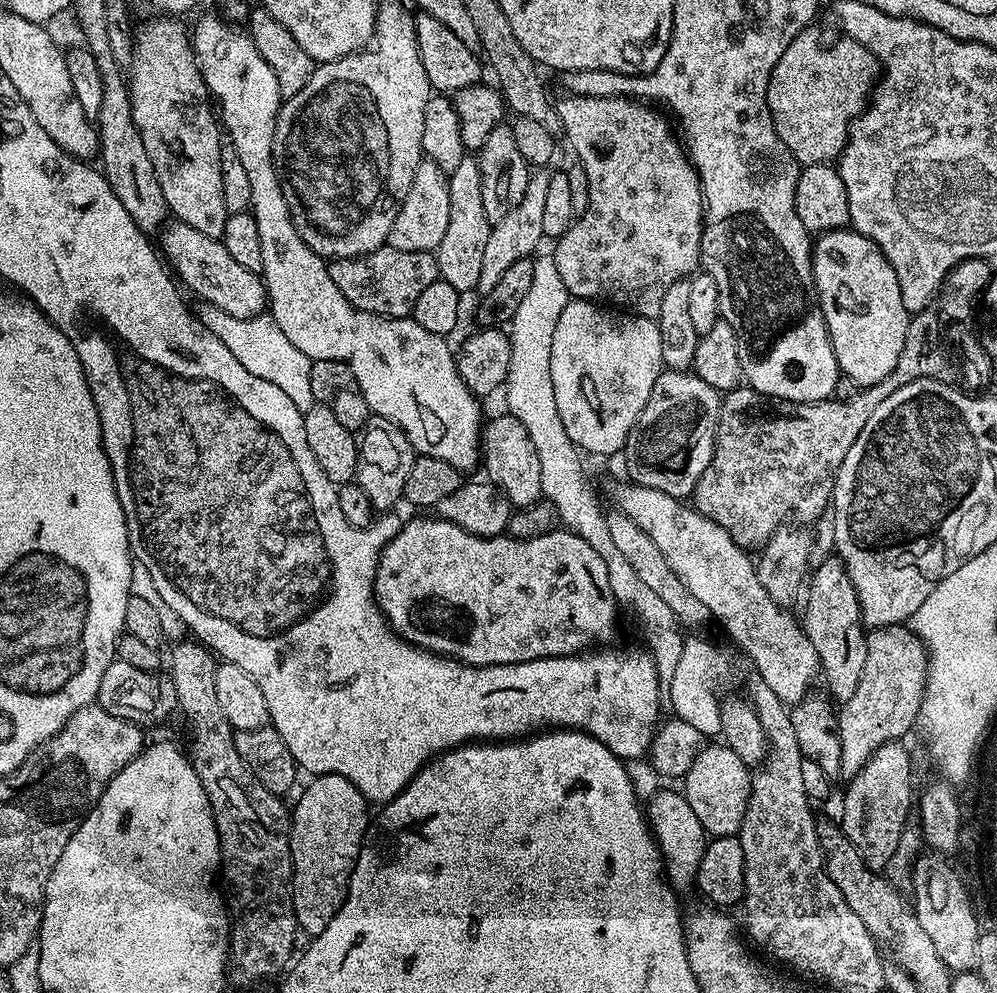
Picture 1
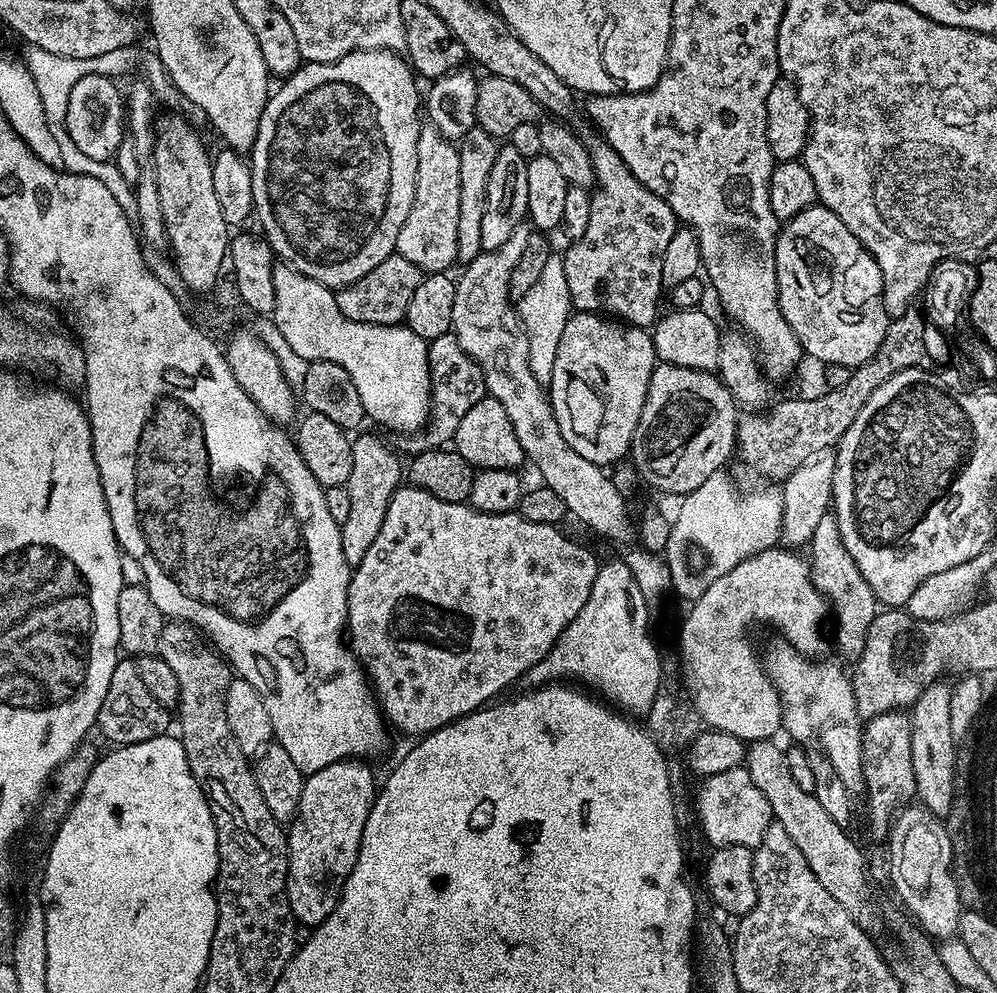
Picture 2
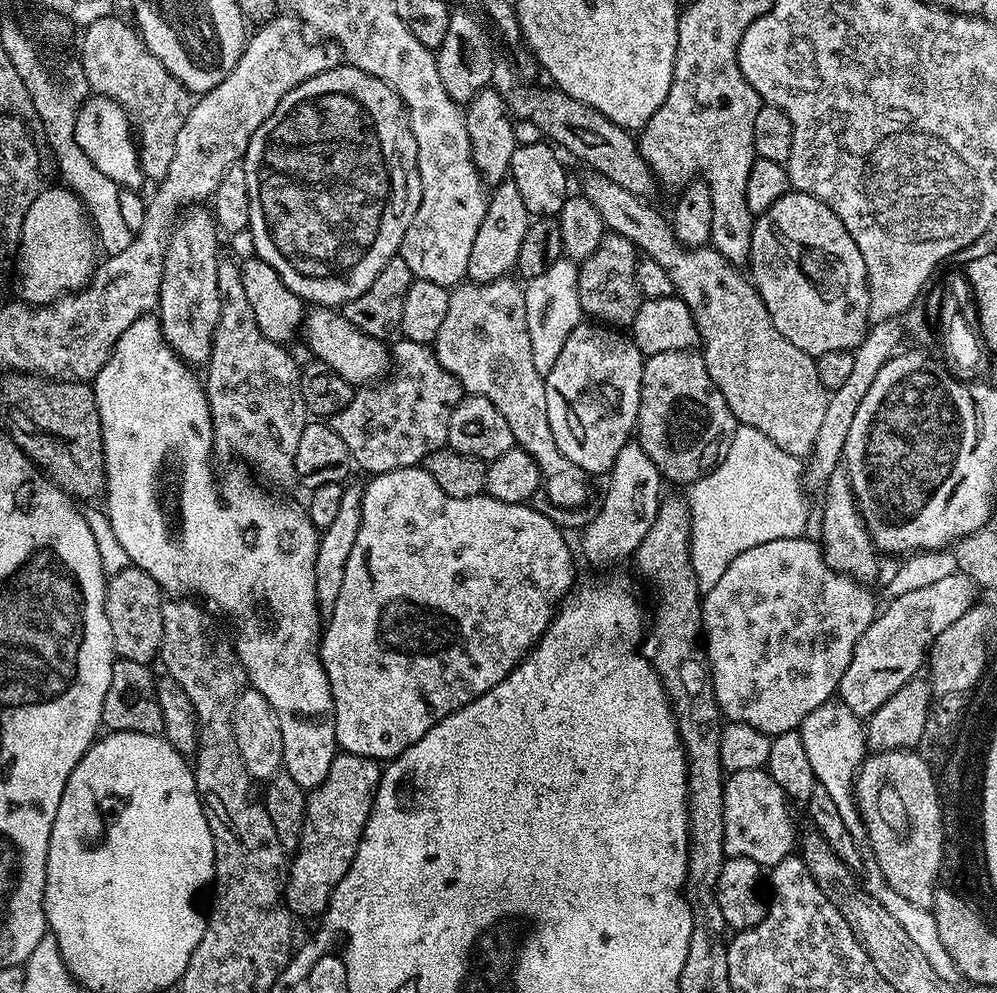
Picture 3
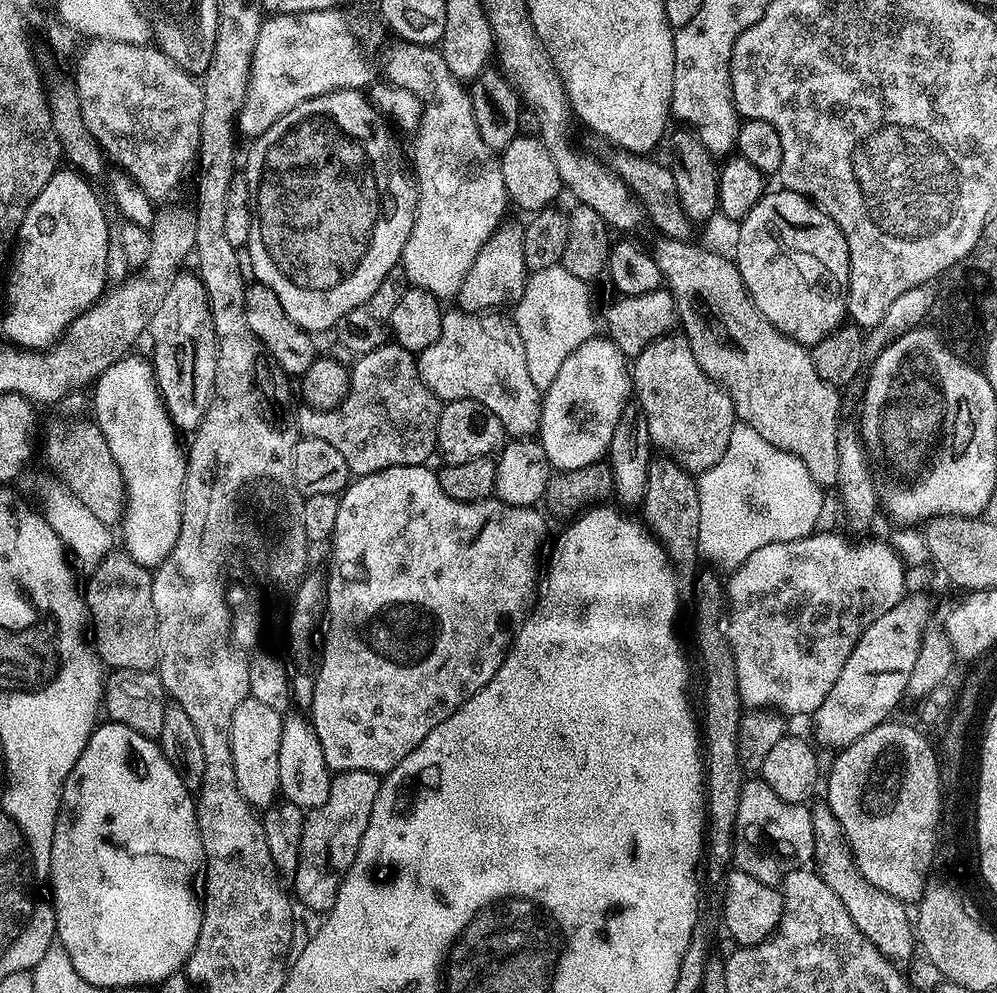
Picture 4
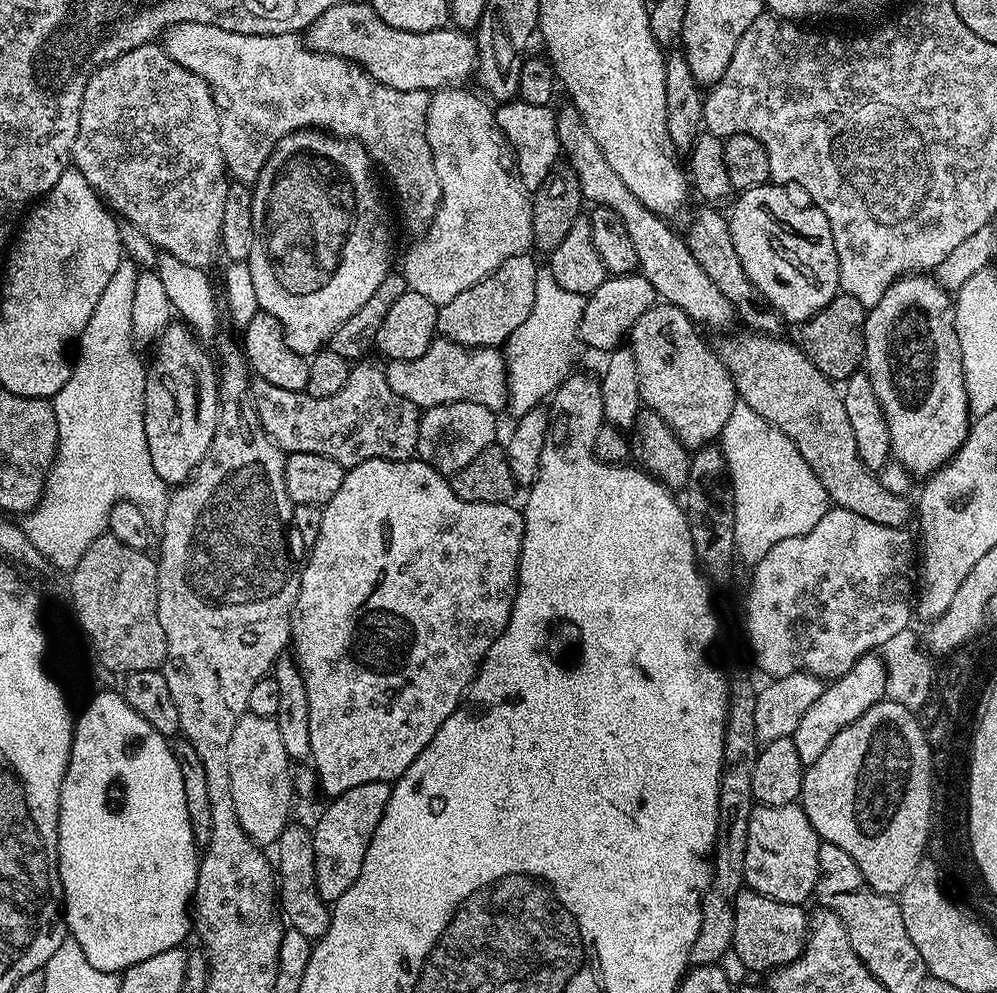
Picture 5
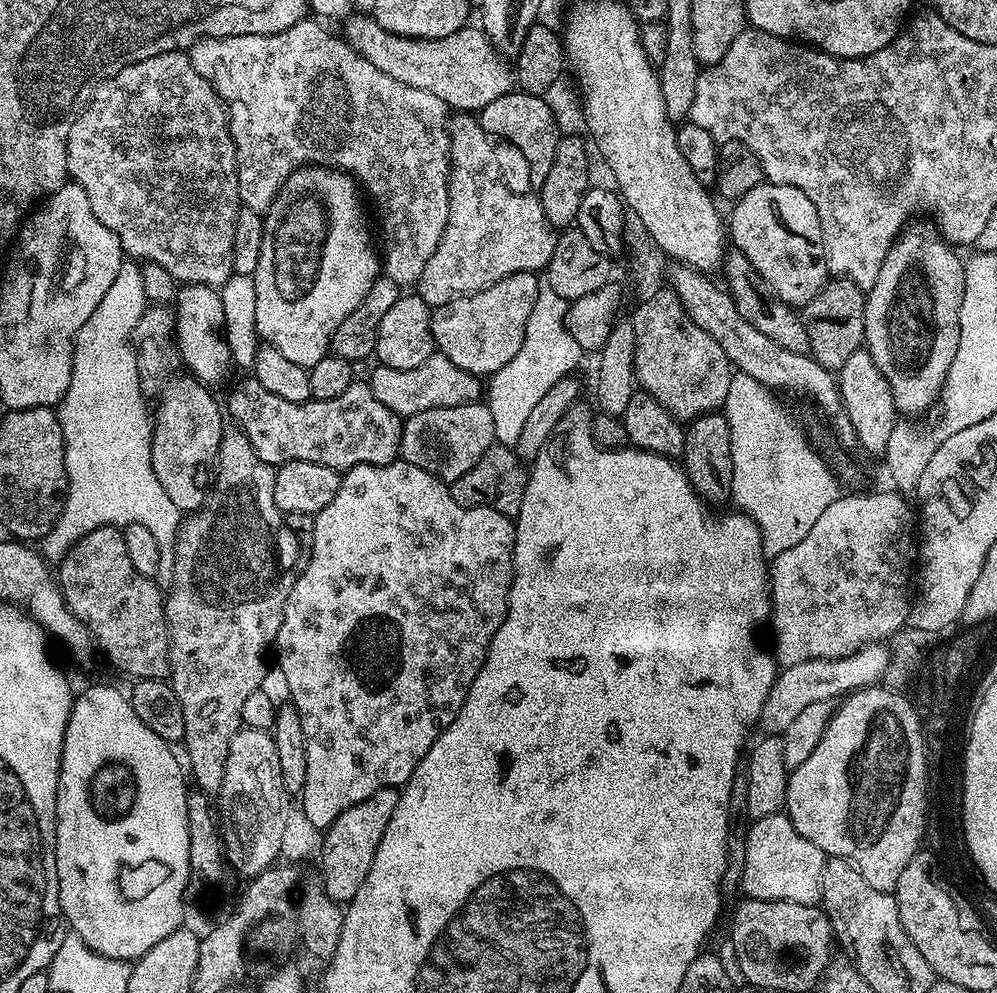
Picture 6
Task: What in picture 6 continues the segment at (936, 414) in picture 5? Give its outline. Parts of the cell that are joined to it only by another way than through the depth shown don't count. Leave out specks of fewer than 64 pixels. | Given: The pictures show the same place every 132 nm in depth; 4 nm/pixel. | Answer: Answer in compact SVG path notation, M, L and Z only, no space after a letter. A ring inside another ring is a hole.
M912 224L893 240L882 270L874 286L867 289L864 301L864 344L868 353L878 362L878 370L890 382L897 413L922 412L930 404L937 403L944 385L950 362L958 354L960 337L960 311L964 293L964 260L957 249L944 239L939 227L928 224Z

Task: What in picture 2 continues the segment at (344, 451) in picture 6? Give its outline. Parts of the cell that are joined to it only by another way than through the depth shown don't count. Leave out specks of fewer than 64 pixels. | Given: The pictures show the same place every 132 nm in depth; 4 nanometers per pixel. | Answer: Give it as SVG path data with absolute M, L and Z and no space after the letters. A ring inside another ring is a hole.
M451 332L442 334L442 338L428 341L428 369L432 383L432 402L427 424L419 432L413 432L407 437L404 448L408 454L425 452L427 448L445 447L455 437L458 422L470 406L474 406L486 395L484 387L484 374L478 362L462 350Z

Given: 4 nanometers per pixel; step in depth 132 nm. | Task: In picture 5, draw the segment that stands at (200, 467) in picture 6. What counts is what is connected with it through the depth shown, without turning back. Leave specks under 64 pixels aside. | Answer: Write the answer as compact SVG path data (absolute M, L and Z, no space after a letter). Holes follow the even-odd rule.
M173 322L169 324L168 329L165 330L163 335L154 345L154 353L156 357L153 358L152 364L147 365L146 375L144 377L144 425L146 426L146 446L150 454L150 462L154 466L154 474L156 480L172 484L171 486L179 486L185 484L188 480L192 479L192 471L197 468L202 462L202 458L206 454L206 450L210 450L210 442L214 438L214 430L216 429L216 416L220 412L220 385L218 383L218 366L210 355L208 357L209 349L205 347L202 341L192 332L192 329L183 322Z

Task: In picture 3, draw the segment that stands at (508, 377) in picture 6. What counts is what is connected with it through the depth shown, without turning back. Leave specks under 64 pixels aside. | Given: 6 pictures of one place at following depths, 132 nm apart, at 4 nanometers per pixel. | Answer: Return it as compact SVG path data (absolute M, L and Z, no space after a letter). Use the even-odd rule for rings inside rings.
M562 258L546 270L546 274L538 274L538 278L527 281L523 285L526 302L526 326L530 334L530 355L534 357L534 370L546 377L554 370L554 362L558 362L558 354L562 354L562 346L566 346L566 338L570 338L573 330L581 324L582 313L578 298L577 261Z

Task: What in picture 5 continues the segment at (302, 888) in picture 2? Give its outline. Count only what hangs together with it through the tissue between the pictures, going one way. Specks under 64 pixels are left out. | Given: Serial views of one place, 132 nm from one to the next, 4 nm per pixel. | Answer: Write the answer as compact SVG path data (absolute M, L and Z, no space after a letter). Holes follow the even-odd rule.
M371 780L327 801L328 809L317 818L316 828L311 829L316 885L318 894L326 902L342 898L342 894L354 886L354 878L358 878L358 870L362 870L370 838L374 838L374 830L378 830L378 822L386 810L386 802L390 802L391 793L389 781Z

